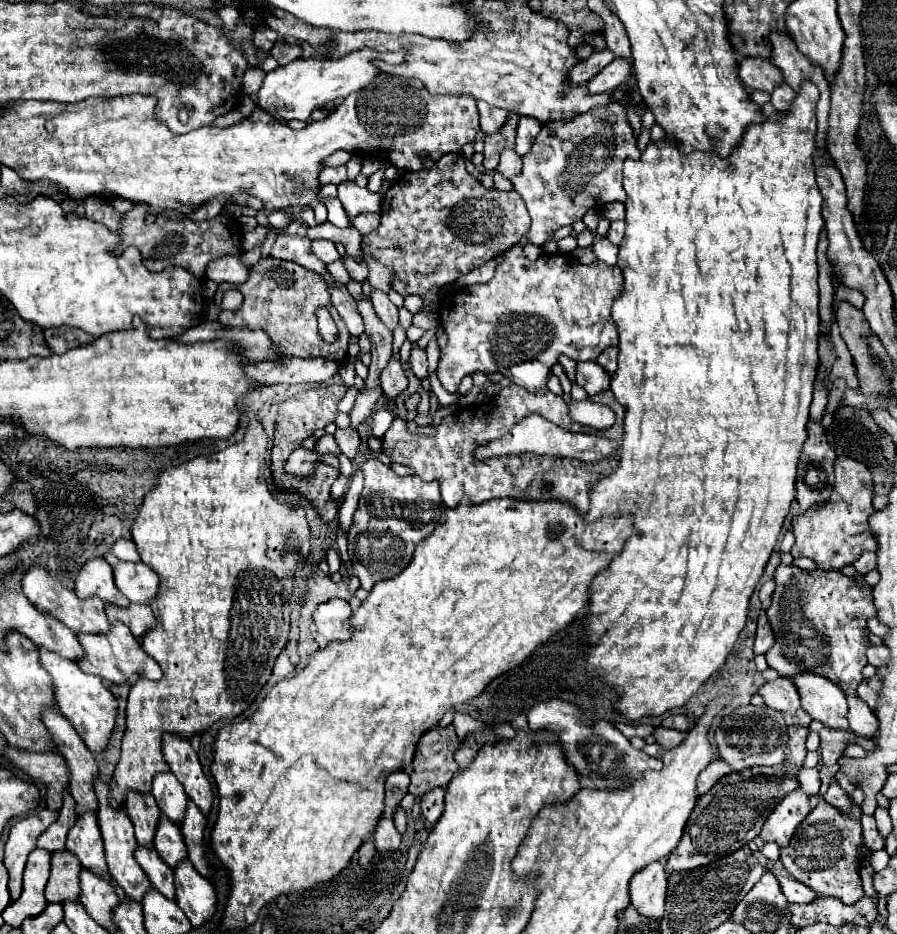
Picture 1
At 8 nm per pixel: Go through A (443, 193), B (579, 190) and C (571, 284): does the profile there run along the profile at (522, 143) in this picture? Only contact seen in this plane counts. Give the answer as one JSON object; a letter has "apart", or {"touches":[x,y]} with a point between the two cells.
{"A":"apart","B":{"touches":[533,141]},"C":"apart"}

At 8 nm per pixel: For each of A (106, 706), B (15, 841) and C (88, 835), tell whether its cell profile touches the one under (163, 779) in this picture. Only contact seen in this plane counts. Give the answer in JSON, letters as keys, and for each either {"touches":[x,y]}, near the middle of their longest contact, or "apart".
{"A":"apart","B":"apart","C":"apart"}

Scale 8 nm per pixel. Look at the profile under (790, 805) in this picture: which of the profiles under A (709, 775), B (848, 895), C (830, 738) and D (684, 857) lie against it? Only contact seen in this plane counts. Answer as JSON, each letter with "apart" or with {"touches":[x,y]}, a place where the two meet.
{"A":"apart","B":{"touches":[795,829]},"C":"apart","D":{"touches":[773,808]}}

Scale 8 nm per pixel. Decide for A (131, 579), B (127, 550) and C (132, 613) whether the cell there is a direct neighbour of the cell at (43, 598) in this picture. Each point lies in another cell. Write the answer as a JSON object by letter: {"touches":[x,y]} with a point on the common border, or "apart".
{"A":"apart","B":"apart","C":{"touches":[106,614]}}

